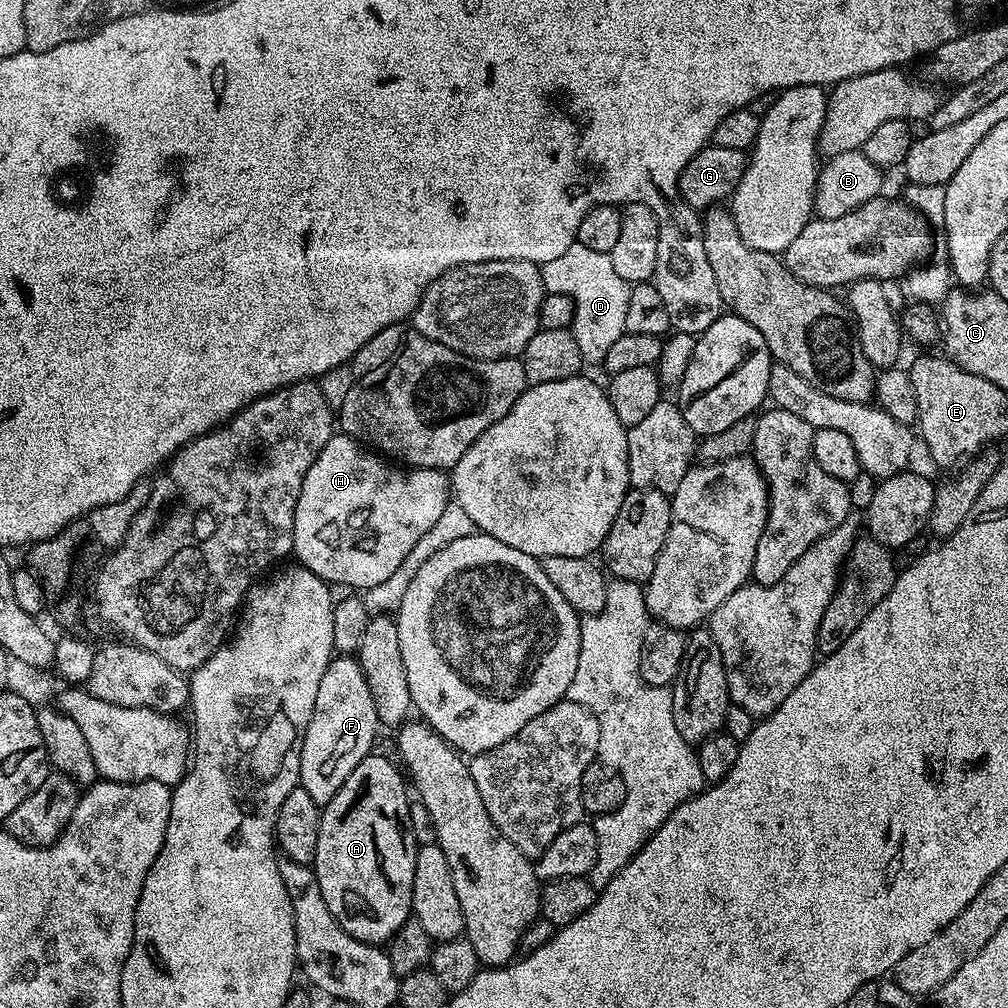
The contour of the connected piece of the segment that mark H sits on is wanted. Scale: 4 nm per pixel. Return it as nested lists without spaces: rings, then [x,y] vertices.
[[[334,434],[318,458],[314,458],[314,466],[306,470],[306,478],[302,478],[302,494],[298,494],[298,506],[294,510],[292,551],[303,567],[318,574],[329,585],[345,584],[348,590],[367,590],[388,579],[401,566],[418,538],[441,517],[449,501],[450,476],[447,471],[413,467],[405,470],[393,466],[360,441]]]

